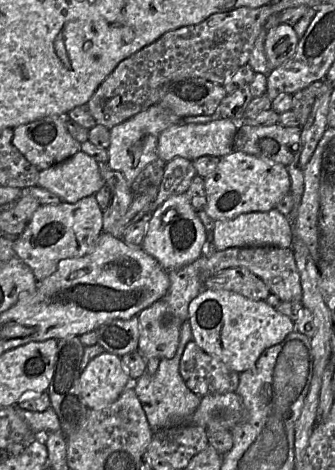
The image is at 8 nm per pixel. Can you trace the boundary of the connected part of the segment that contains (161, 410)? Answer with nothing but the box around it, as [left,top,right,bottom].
[130,319,201,432]

